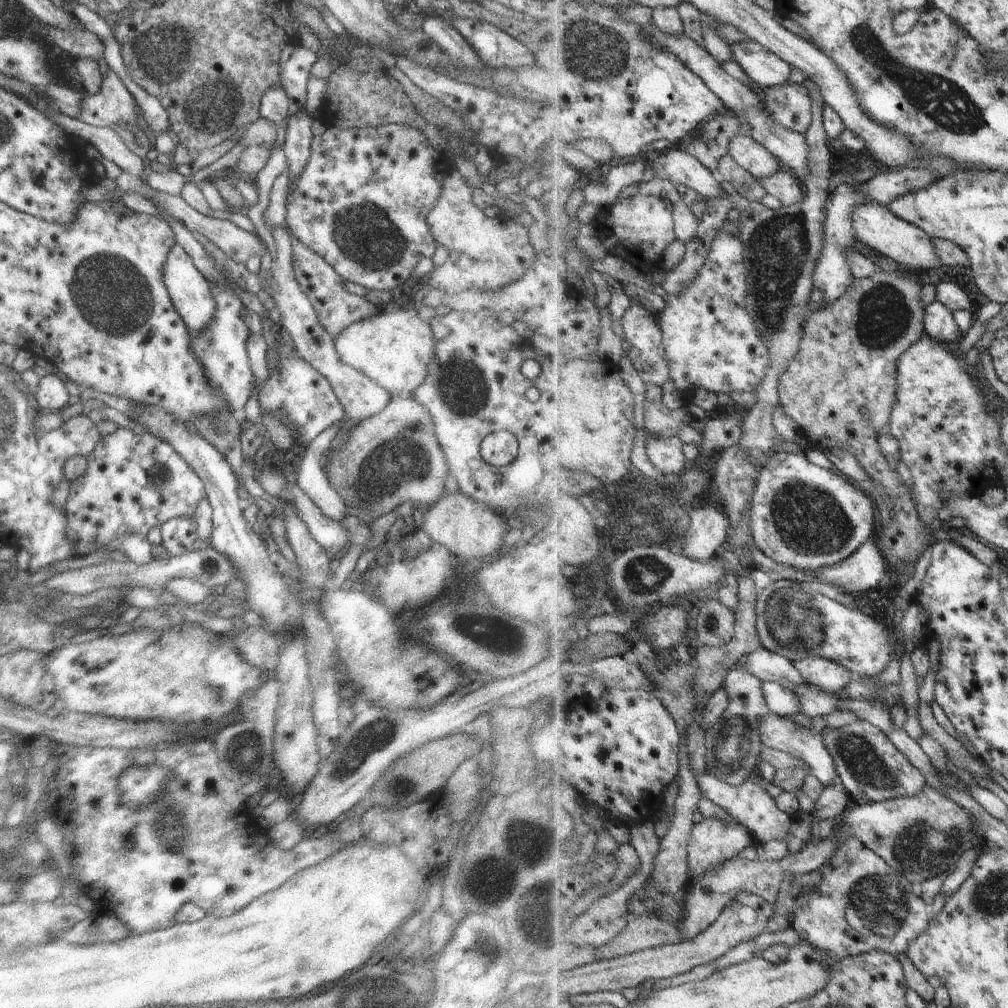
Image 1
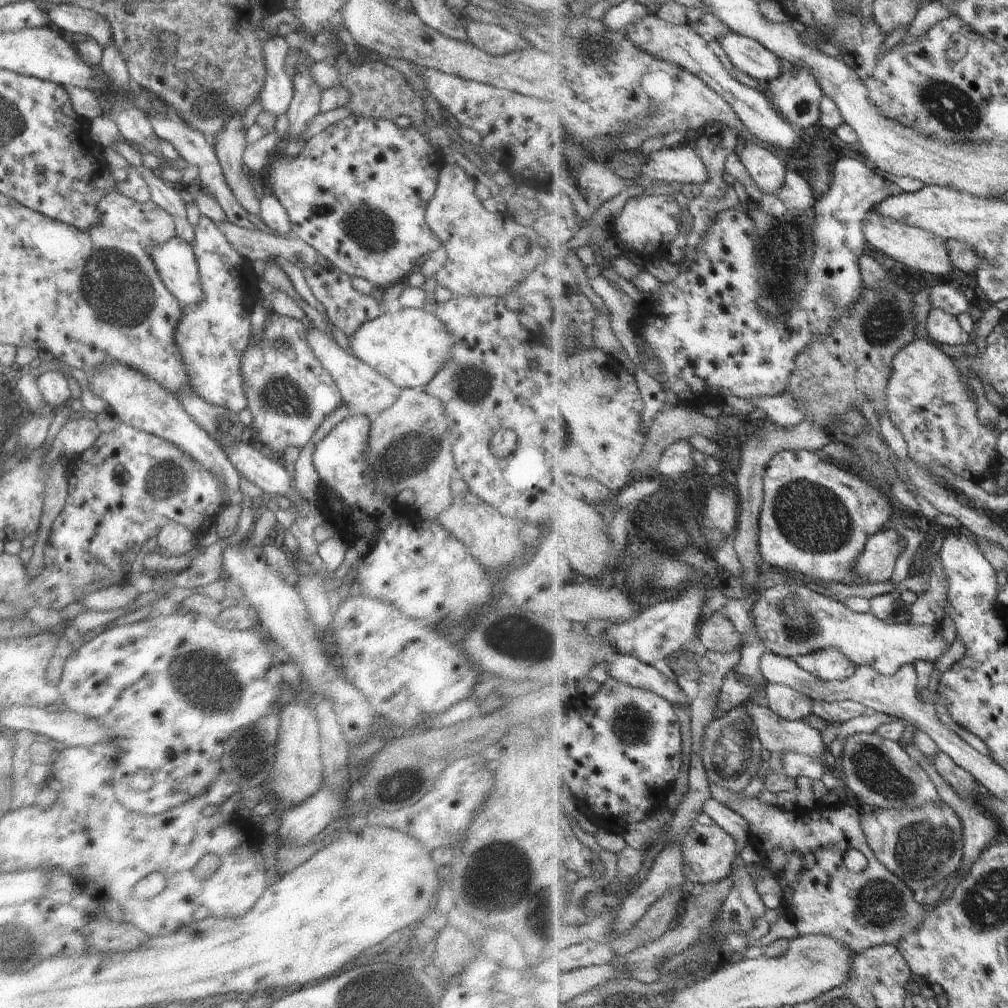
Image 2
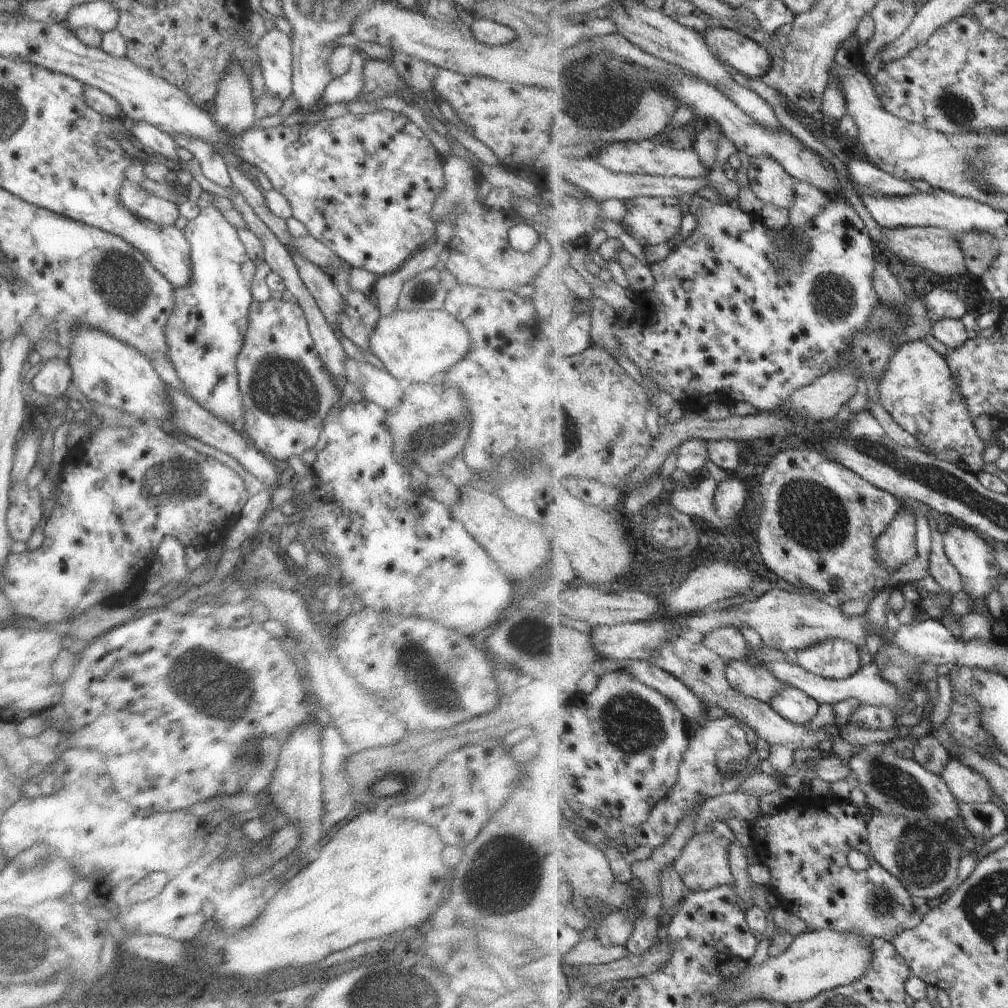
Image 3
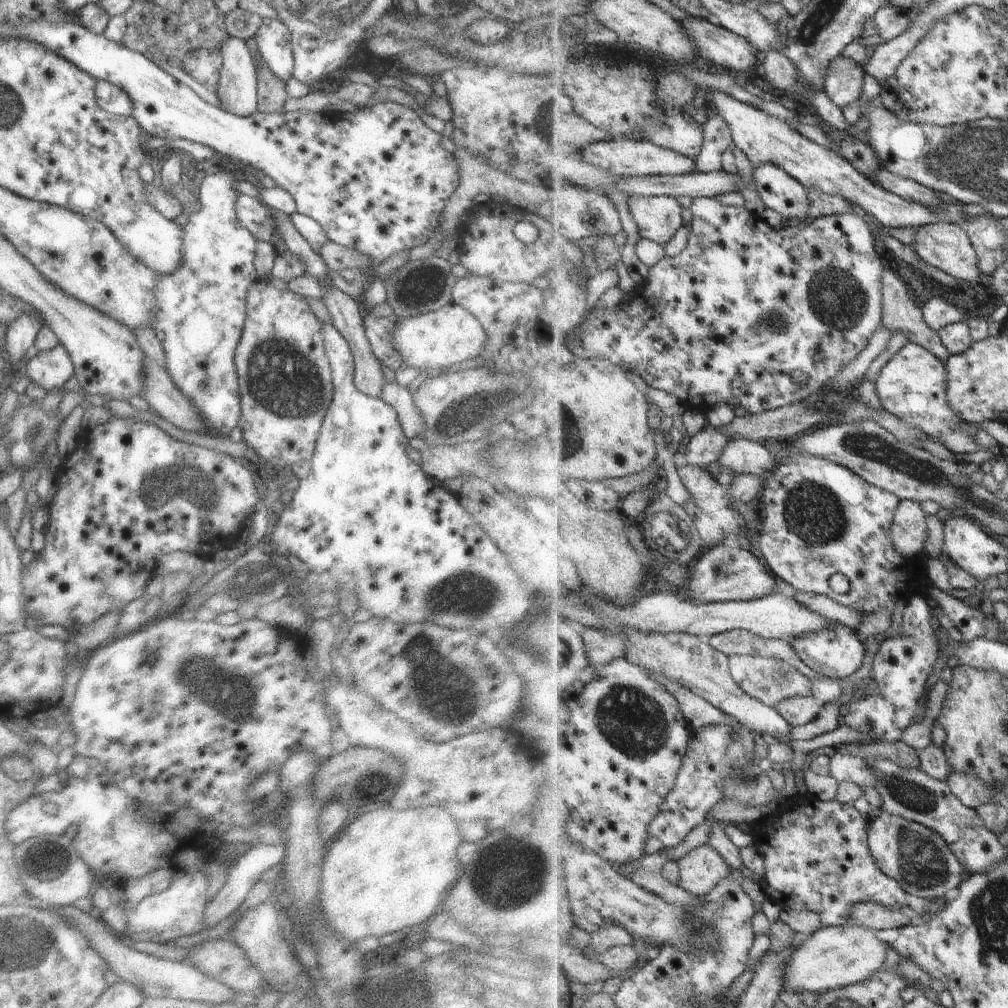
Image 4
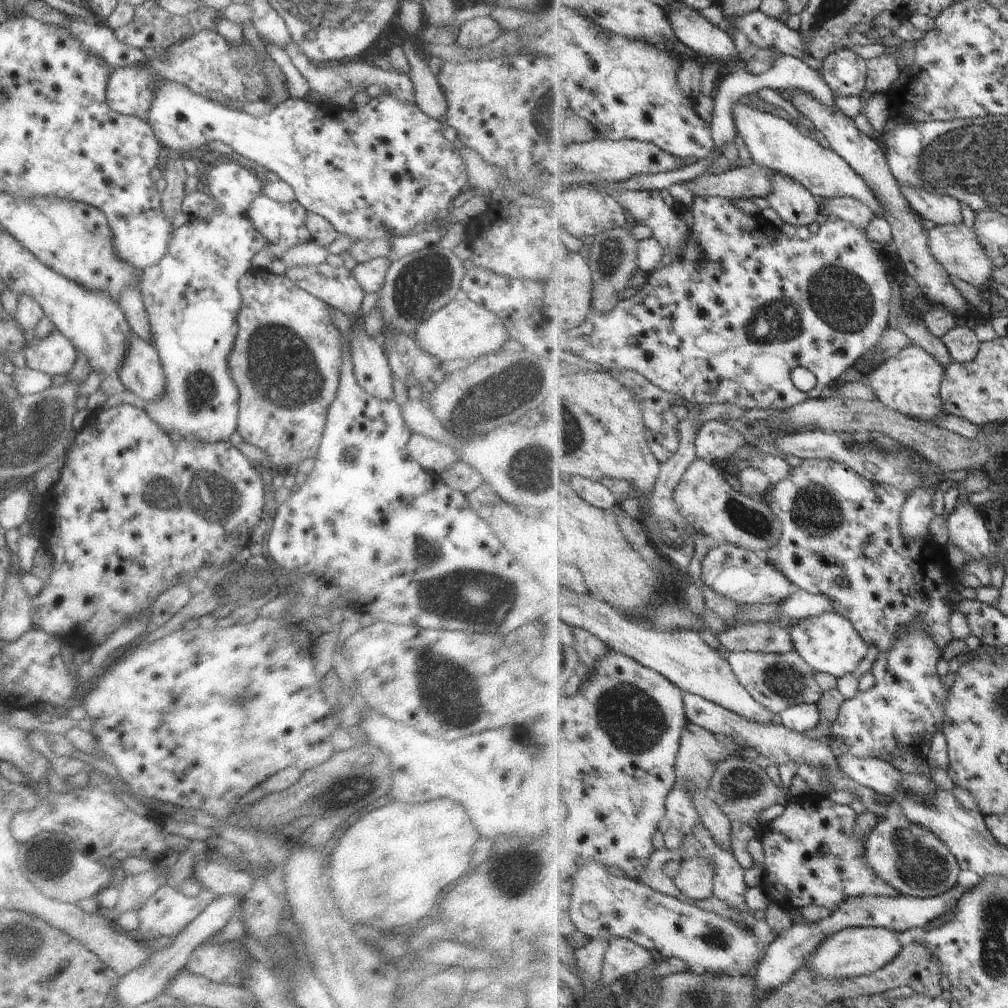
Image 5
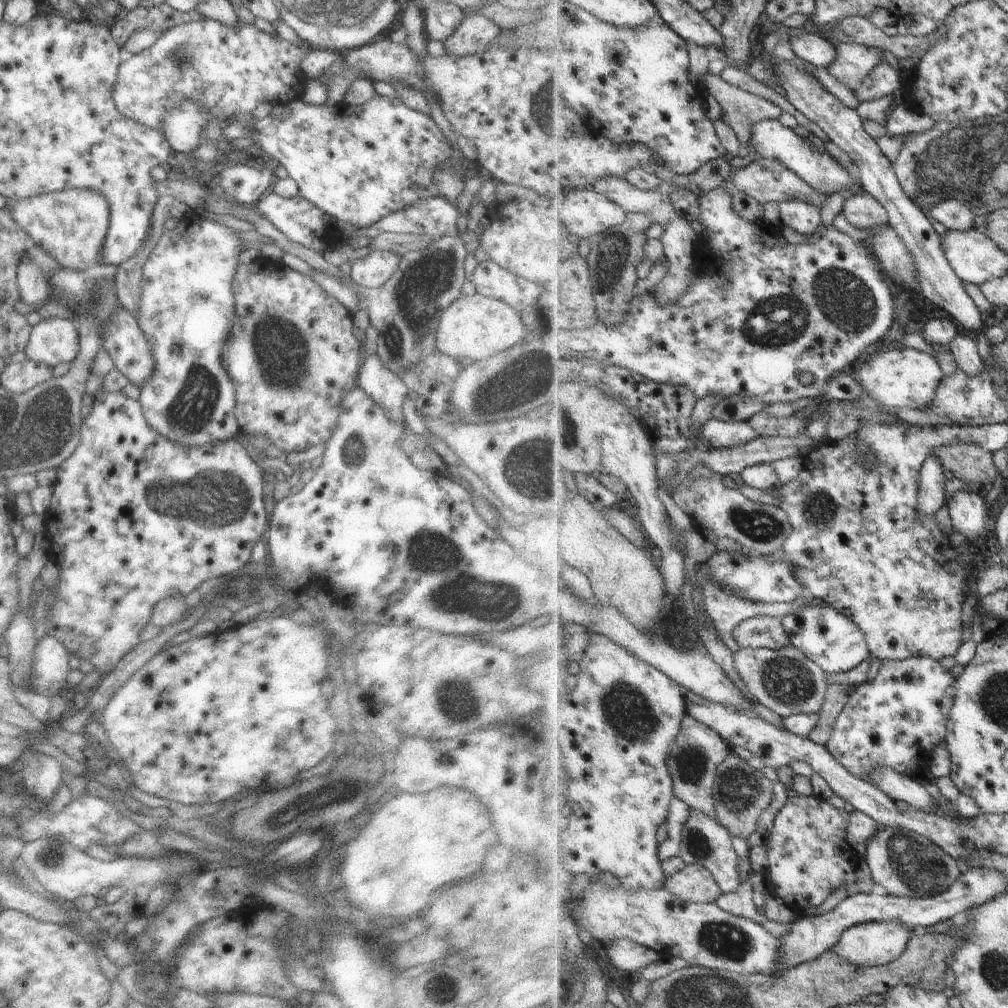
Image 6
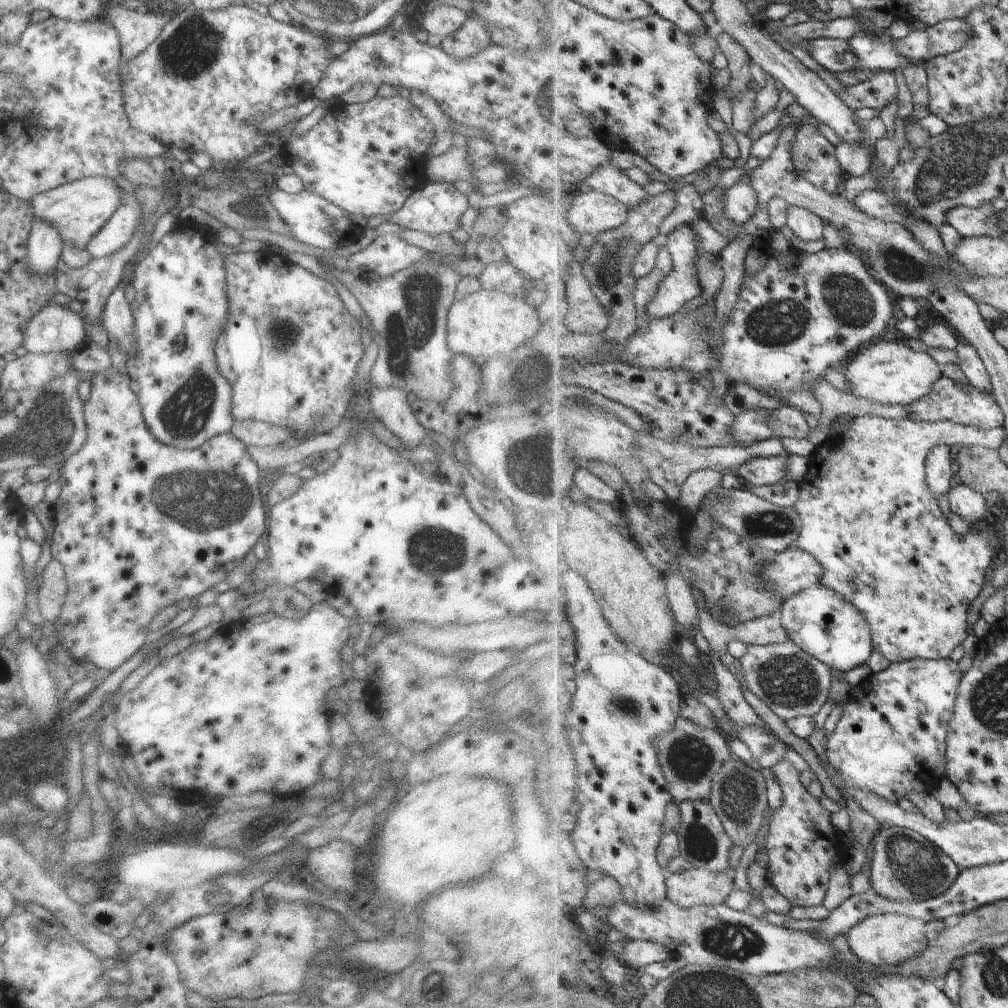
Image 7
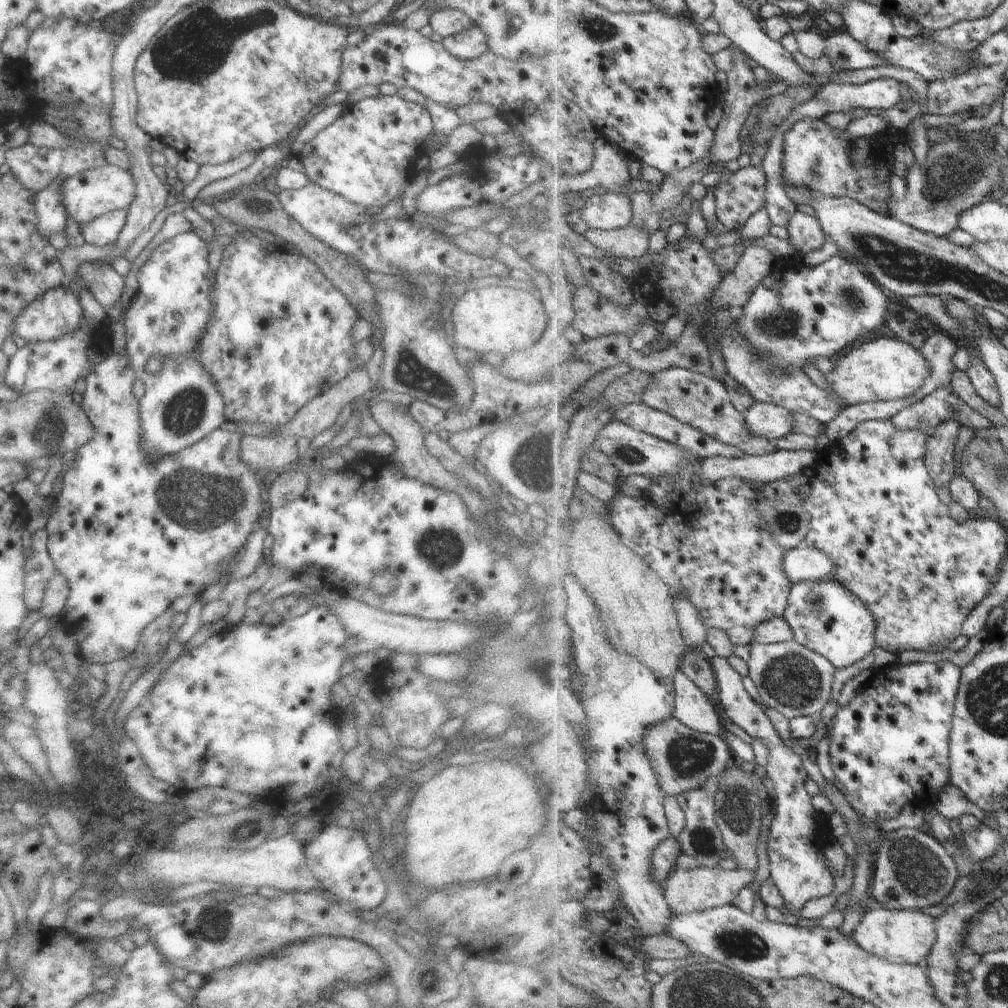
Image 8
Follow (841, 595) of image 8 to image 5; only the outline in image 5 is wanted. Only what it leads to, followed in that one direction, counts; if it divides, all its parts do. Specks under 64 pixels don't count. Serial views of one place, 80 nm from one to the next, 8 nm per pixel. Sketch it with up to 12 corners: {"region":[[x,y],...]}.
{"region":[[840,612],[795,619],[795,650],[817,672],[850,675],[870,645]]}

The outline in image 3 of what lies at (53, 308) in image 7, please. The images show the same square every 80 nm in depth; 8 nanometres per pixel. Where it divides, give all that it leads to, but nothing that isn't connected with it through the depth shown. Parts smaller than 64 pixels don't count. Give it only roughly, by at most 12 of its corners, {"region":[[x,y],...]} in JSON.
{"region":[[43,361],[30,386],[45,396],[63,396],[71,385],[68,362]]}

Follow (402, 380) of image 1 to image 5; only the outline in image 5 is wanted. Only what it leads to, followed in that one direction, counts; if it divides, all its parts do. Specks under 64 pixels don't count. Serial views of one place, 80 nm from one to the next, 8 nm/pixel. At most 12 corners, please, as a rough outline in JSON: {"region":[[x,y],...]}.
{"region":[[453,298],[411,336],[441,362],[510,345],[493,311]]}

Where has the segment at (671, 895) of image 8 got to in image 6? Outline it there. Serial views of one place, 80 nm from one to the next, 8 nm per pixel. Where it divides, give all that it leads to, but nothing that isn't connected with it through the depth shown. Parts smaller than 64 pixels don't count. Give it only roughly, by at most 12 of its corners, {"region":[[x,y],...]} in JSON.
{"region":[[696,860],[667,877],[666,889],[688,903],[712,903],[724,893]]}

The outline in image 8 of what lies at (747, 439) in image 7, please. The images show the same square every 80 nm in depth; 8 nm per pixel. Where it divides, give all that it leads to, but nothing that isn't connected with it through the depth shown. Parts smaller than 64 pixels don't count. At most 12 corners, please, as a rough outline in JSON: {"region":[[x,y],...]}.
{"region":[[756,402],[744,416],[747,430],[771,441],[788,436],[791,411]]}

